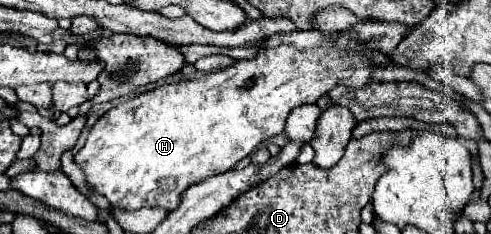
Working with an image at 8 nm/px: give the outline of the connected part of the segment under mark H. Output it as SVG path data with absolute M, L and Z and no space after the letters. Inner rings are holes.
M293 45L259 49L253 59L235 61L227 69L205 73L193 81L155 87L113 107L93 125L85 147L75 155L75 163L85 171L87 181L95 191L109 199L111 207L131 211L141 207L163 207L171 211L179 205L181 193L189 185L229 171L235 163L251 155L263 141L283 133L291 109L315 103L335 85L365 89L373 81L371 63L387 67L391 57L373 49L347 51L339 47L313 47L299 51Z

